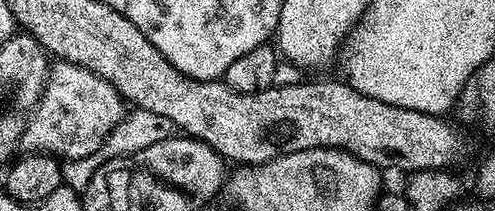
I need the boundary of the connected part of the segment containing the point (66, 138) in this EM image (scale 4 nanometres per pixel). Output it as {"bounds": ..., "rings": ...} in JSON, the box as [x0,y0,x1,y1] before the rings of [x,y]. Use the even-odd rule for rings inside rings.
{"bounds":[22,61,125,160],"rings":[[[56,61],[50,67],[39,101],[27,119],[22,149],[54,154],[60,160],[98,154],[113,128],[123,121],[123,106],[125,107],[125,100],[116,92],[113,84],[71,62]]]}

